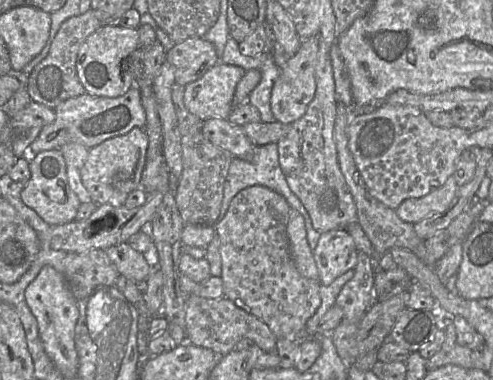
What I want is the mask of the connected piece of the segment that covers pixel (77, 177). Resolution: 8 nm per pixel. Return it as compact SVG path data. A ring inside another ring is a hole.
M67 143L60 148L66 164L66 175L70 189L82 204L92 202L81 181L81 170L86 162L89 148L80 143Z

